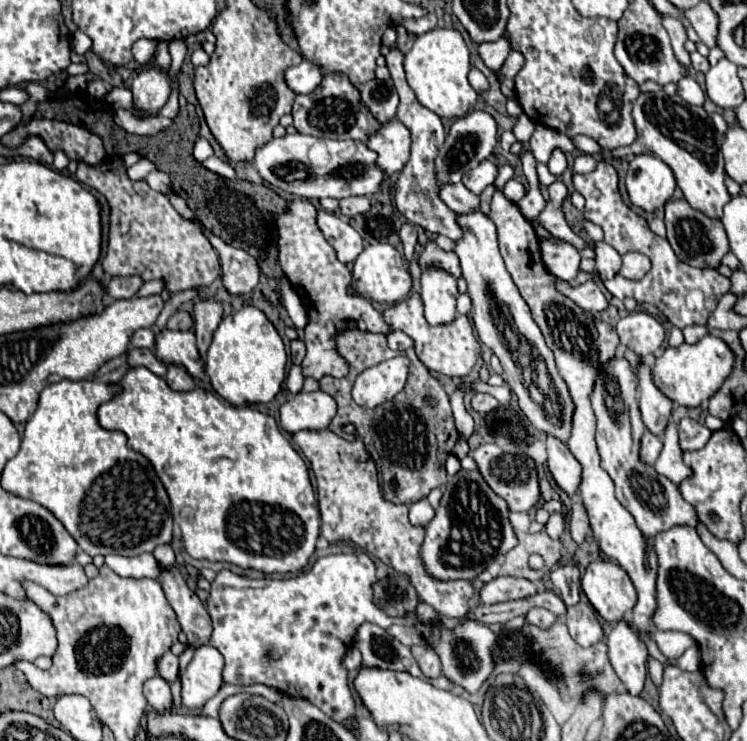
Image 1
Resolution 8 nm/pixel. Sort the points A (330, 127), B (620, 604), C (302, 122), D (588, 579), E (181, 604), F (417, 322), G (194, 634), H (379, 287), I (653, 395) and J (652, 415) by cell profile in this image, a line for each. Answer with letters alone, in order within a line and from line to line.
A C
B D
E G
F
H
I J

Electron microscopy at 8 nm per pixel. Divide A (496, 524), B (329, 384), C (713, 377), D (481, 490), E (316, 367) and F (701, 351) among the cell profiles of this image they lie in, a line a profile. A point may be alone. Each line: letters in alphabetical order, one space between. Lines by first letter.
A D
B
C F
E

